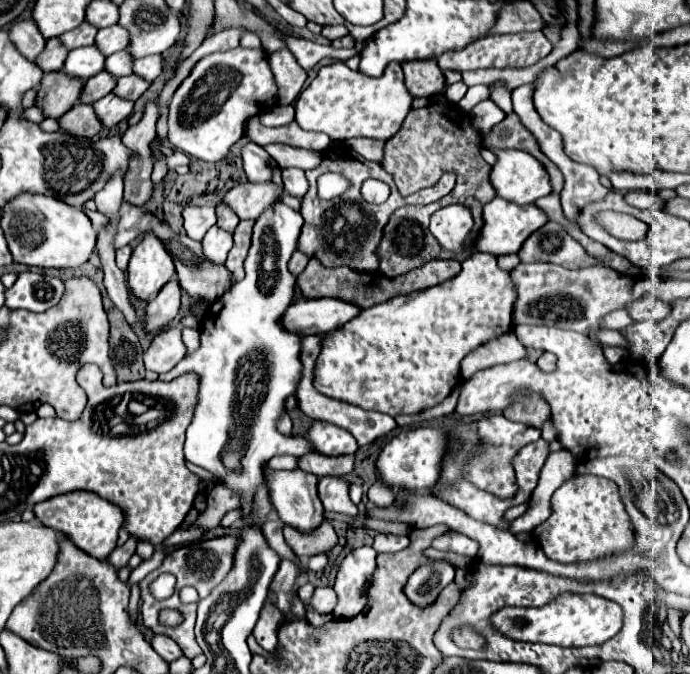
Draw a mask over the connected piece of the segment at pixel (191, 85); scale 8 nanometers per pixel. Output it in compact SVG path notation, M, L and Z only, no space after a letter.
M235 47L203 57L175 91L169 105L167 139L181 151L203 161L221 161L243 135L245 123L277 105L277 87L263 49Z

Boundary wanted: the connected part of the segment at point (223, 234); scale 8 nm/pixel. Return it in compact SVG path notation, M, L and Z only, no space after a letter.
M213 225L207 235L203 237L203 255L207 261L215 265L223 265L227 259L229 249L233 247L233 235L227 235L227 231Z

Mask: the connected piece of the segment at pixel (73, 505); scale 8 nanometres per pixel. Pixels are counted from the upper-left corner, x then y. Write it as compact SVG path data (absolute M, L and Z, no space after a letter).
M73 491L73 493L51 497L47 501L37 503L33 511L43 525L61 531L69 541L75 543L75 547L83 549L87 555L95 559L109 557L109 553L117 545L117 533L123 525L123 511L119 507L113 507L113 503L87 491Z

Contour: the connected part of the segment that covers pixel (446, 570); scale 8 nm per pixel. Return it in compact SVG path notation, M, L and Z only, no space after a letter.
M441 561L427 563L413 571L413 575L407 579L403 587L403 593L413 605L429 607L431 603L435 603L441 589L445 589L453 581L453 577L455 569L451 565Z

